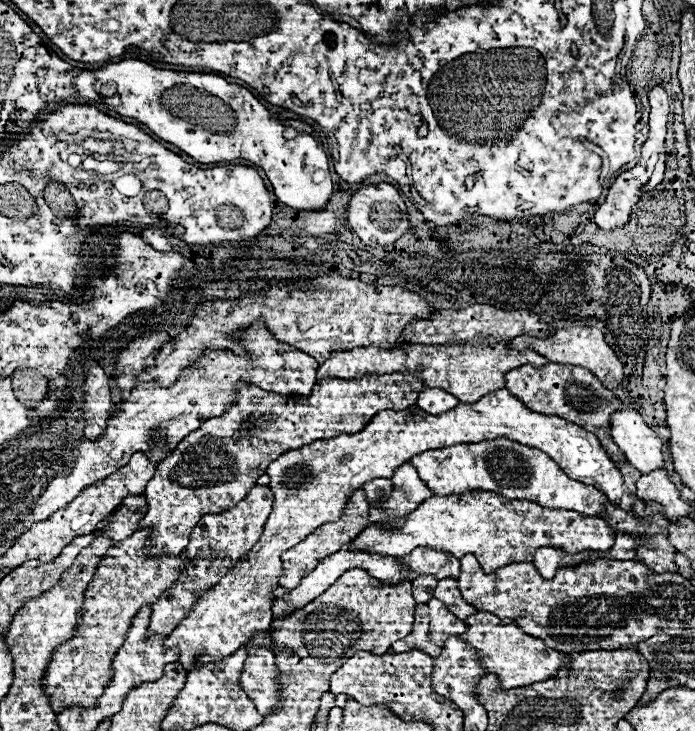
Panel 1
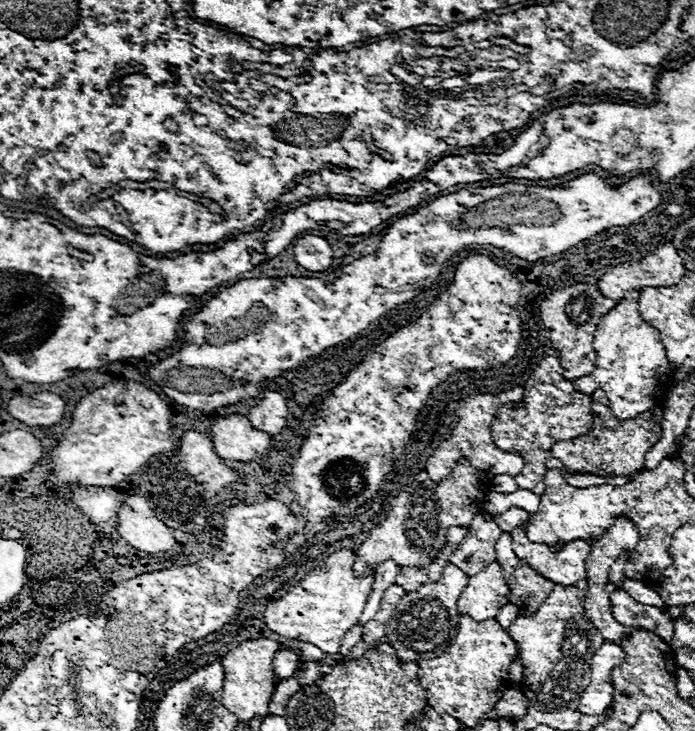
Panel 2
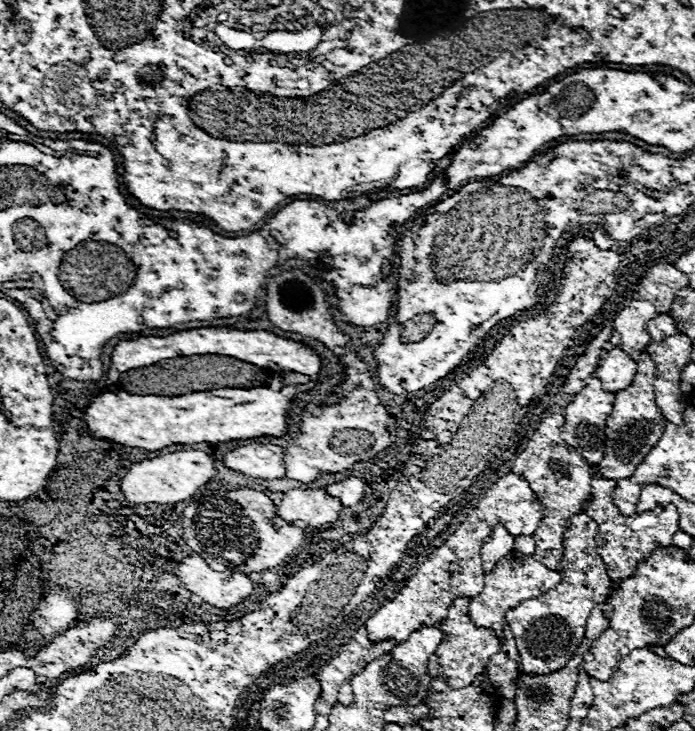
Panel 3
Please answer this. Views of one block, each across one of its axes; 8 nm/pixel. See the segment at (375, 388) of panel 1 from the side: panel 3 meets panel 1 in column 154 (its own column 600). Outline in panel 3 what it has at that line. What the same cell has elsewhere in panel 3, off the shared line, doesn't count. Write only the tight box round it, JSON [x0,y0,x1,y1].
[582,472,678,580]

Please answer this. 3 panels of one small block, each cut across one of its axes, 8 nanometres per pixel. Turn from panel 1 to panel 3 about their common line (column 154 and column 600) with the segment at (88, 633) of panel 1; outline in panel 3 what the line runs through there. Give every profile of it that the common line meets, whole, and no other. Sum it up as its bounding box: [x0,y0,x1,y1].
[506,514,612,674]

